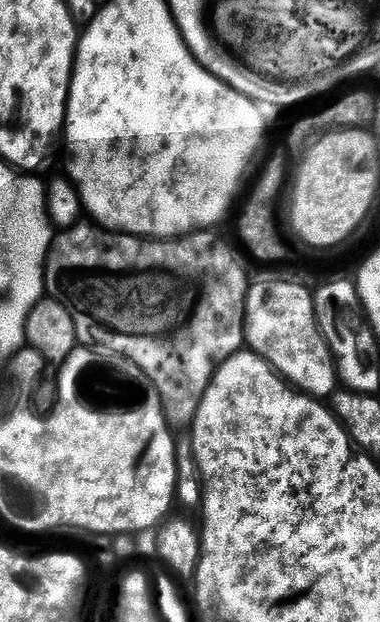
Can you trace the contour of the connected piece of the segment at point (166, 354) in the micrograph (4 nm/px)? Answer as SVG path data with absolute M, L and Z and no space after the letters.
M82 221L73 227L64 228L54 238L53 244L49 247L49 256L45 259L45 289L48 298L58 299L71 313L71 317L75 321L78 340L85 345L96 345L98 348L106 347L107 350L114 351L115 354L122 355L125 359L130 359L145 374L142 376L153 384L153 389L159 392L162 403L169 400L170 405L165 408L165 419L169 423L177 423L177 419L185 419L185 415L189 415L189 411L196 413L205 396L205 390L208 389L215 377L217 368L246 346L245 306L249 296L251 278L249 279L248 273L245 272L240 257L219 236L213 234L217 233L209 229L202 229L184 237L147 239L106 231L100 225Z

